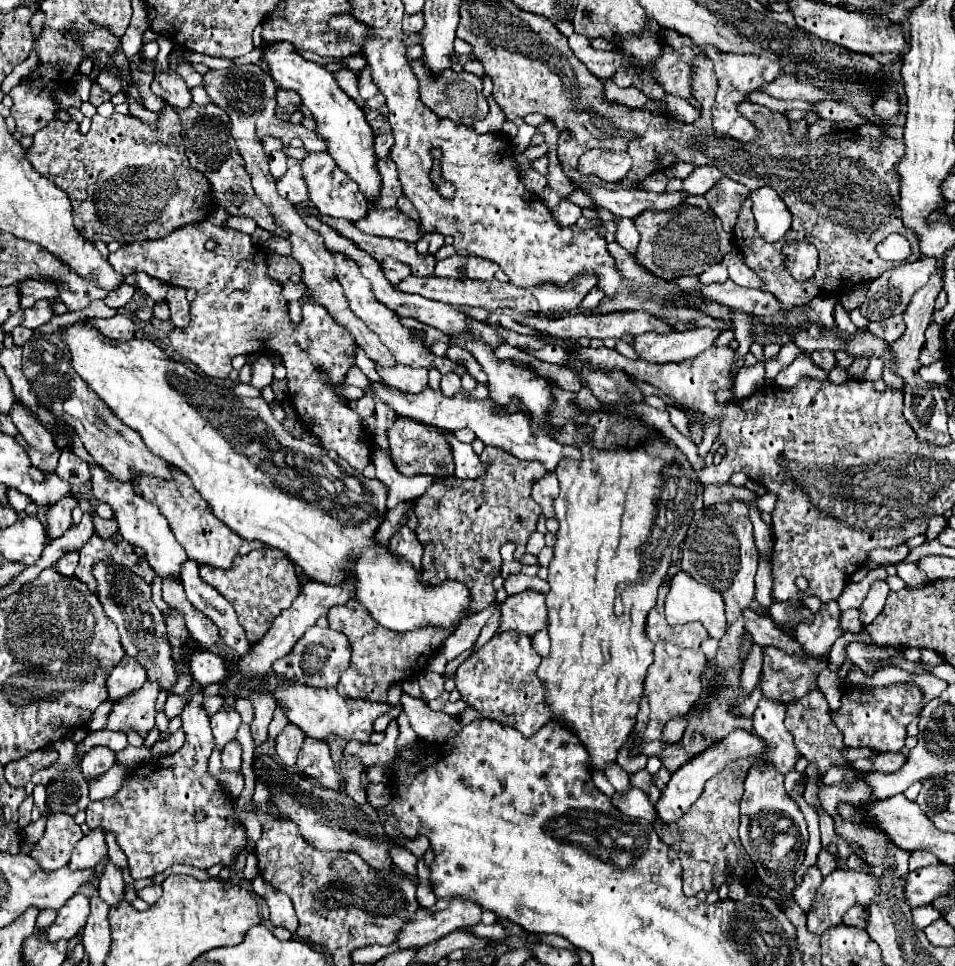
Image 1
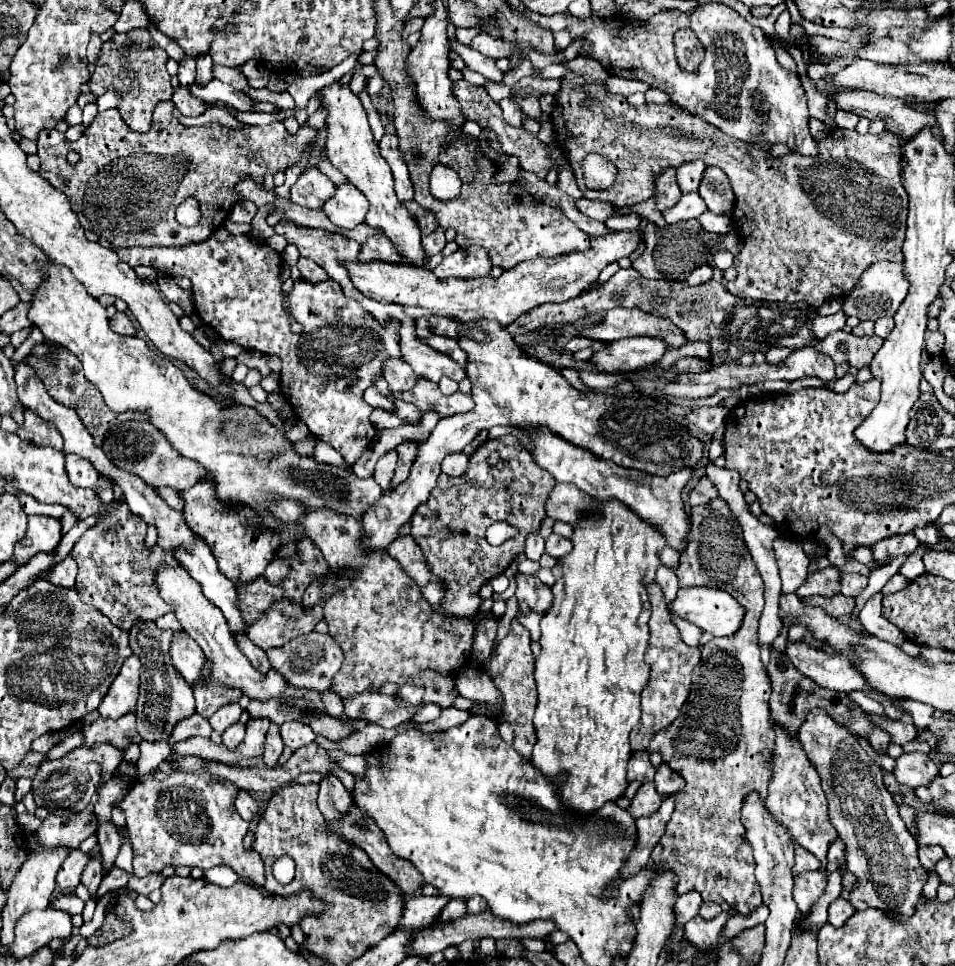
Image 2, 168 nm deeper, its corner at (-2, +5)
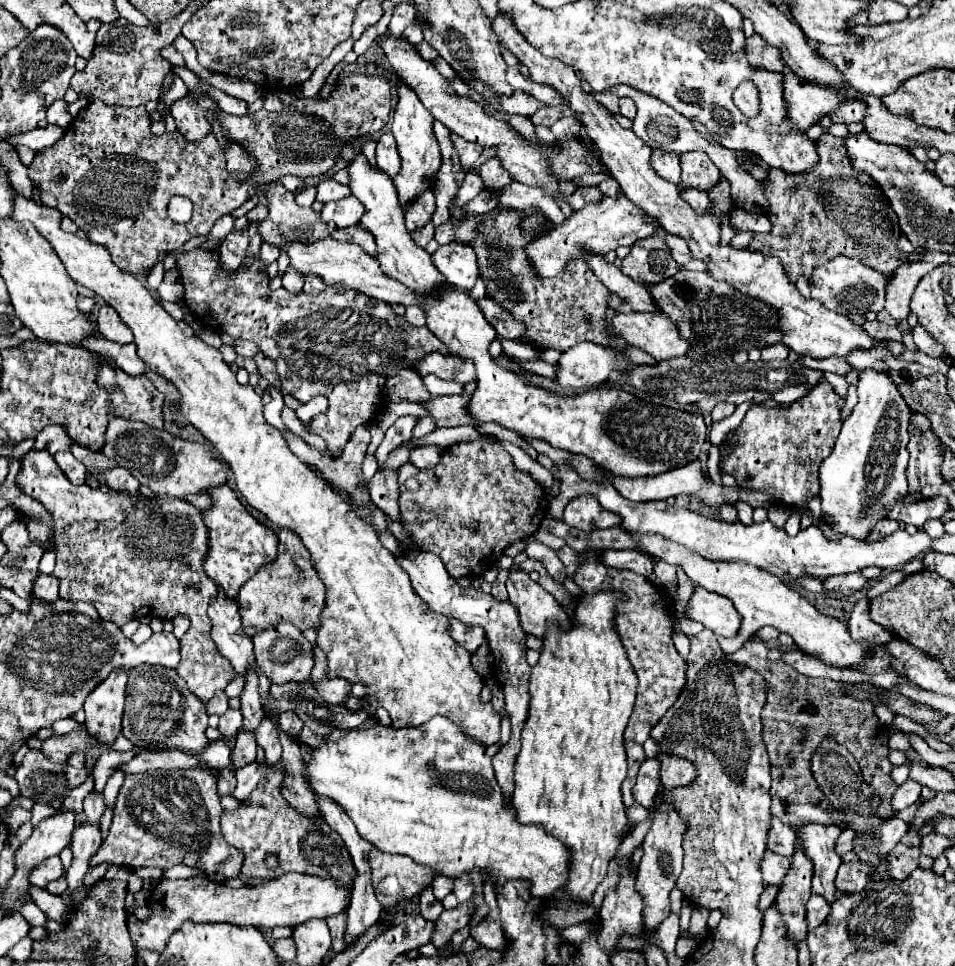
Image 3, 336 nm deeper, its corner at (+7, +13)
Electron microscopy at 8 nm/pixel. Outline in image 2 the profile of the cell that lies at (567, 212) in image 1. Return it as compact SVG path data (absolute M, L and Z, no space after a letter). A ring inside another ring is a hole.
M584 197L576 201L576 207L578 207L580 213L584 213L592 219L598 219L598 221L606 221L614 213L614 205L602 203L602 201L590 201L590 199L584 199Z

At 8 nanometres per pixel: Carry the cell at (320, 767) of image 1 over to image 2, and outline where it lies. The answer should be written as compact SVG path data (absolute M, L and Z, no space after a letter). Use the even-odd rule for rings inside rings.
M324 775L324 779L320 781L320 795L318 795L318 809L322 811L322 815L328 821L338 819L348 811L350 801L352 797L342 785L342 781L336 775Z

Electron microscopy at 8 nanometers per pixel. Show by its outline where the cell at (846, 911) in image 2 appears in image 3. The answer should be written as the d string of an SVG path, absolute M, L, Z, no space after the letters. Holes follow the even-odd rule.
M811 895L811 899L807 901L807 927L809 927L809 931L819 927L827 915L829 915L827 901L819 895Z

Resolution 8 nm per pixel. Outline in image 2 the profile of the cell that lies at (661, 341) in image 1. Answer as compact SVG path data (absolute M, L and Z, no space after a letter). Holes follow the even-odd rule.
M642 335L632 339L620 339L606 345L606 349L596 351L592 355L592 361L596 363L596 369L602 373L634 371L658 363L664 357L666 349L666 341Z

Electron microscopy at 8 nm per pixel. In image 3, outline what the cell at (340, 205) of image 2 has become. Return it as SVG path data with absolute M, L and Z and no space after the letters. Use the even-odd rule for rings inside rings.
M345 197L341 201L329 201L325 203L323 211L321 211L321 219L323 221L333 221L339 229L357 225L363 217L363 205L357 197Z

